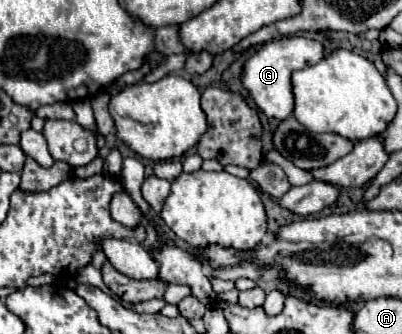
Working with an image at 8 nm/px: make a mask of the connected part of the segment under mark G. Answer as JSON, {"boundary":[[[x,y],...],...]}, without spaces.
{"boundary":[[[289,36],[289,38],[279,38],[273,42],[267,42],[247,60],[243,76],[241,76],[243,86],[249,90],[255,104],[265,112],[267,118],[285,120],[293,114],[293,108],[295,108],[291,74],[295,70],[313,66],[313,64],[321,62],[323,58],[325,58],[323,44],[317,40],[305,38],[305,36]]]}

